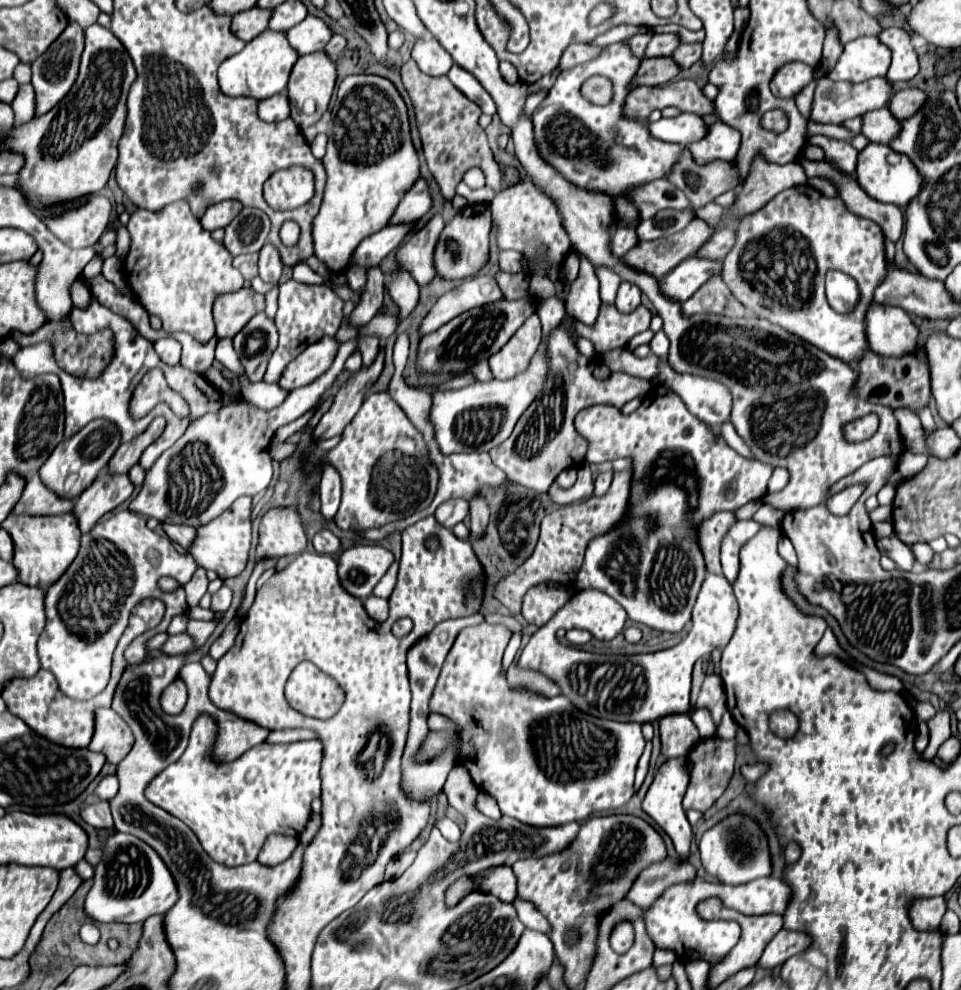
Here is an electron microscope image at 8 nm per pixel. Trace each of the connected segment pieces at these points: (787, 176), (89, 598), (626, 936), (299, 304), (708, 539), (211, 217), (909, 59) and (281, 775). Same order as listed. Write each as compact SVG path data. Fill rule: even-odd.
M757 157L757 161L753 161L751 175L737 193L735 205L729 209L731 211L729 219L739 221L739 217L751 215L777 193L797 185L805 185L807 179L809 177L799 161L787 165L771 165L767 161L761 161L761 157Z
M119 511L101 519L89 533L81 537L81 549L75 561L57 583L49 585L45 597L47 625L37 641L41 667L51 671L59 683L59 689L79 701L87 701L101 693L107 685L111 671L111 655L121 633L127 627L129 613L141 599L155 597L167 607L163 621L133 639L125 651L129 665L139 665L147 657L145 641L161 631L167 631L171 619L187 611L183 585L193 577L197 565L191 555L181 555L167 537L147 529L145 517ZM173 577L179 587L171 593L161 591L159 579Z
M619 923L611 935L611 945L617 953L625 953L630 949L634 941L634 931L632 923Z
M293 279L279 285L279 311L275 315L275 325L279 329L279 345L271 355L263 381L277 383L281 379L281 373L285 371L285 365L289 365L293 357L297 357L321 337L335 335L343 321L343 305L343 299L327 285L305 285Z
M721 511L699 525L699 543L701 543L703 555L705 555L705 565L707 565L709 573L717 573L717 575L721 573L719 545L721 545L721 539L725 537L727 529L733 523L735 523L735 515L731 511Z
M221 201L215 203L213 207L209 207L205 211L205 215L201 217L201 225L207 231L215 231L215 229L225 229L243 209L243 205L239 201Z
M891 27L891 29L885 29L879 33L879 41L883 45L887 45L893 53L893 59L891 59L885 79L891 85L897 81L913 79L919 71L919 61L917 61L917 53L909 41L909 35L903 29Z
M201 715L191 729L189 745L183 757L161 771L147 787L145 795L151 803L159 805L173 817L179 817L201 841L205 853L227 867L239 867L245 863L255 861L259 849L263 847L265 839L273 833L285 835L299 835L311 815L311 801L321 795L321 757L323 745L319 741L297 741L287 745L267 745L261 743L249 751L245 751L233 763L213 763L207 759L207 751L217 735L217 725L209 715Z

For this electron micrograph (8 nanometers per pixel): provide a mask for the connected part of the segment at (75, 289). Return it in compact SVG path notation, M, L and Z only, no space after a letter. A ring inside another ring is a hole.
M77 277L73 283L71 283L71 287L69 287L69 295L71 295L71 299L73 299L73 303L77 305L77 307L83 307L83 305L87 305L87 301L91 299L89 295L89 287L87 287L87 281L83 279L83 277Z

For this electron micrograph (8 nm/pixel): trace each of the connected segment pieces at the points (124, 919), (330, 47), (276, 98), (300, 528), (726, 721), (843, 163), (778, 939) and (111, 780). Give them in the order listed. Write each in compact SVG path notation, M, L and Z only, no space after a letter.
M115 833L103 843L103 857L95 865L93 887L85 897L85 913L99 923L143 923L151 915L163 915L177 901L177 885L161 857L141 839Z
M333 35L331 39L329 39L329 43L325 45L325 53L335 61L337 59L337 55L343 51L343 47L345 47L345 37L341 37L341 35Z
M279 93L279 95L273 95L273 97L265 99L265 101L261 101L257 115L265 123L287 119L289 117L289 99L287 99L287 95Z
M295 505L271 509L263 515L259 525L257 561L263 557L297 555L305 551L305 545L307 545L305 523L297 513Z
M725 713L723 719L721 719L721 723L719 723L717 737L721 737L721 739L735 739L737 729L739 729L739 725L735 723L735 719L731 719L731 715Z
M813 135L813 137L809 137L809 143L819 145L825 151L825 161L835 163L845 173L855 173L859 151L855 151L851 147L851 143L829 139L825 135Z
M781 929L775 935L775 939L767 945L763 957L759 959L759 967L779 967L789 957L809 949L811 943L813 943L813 939L809 937L809 933L797 933L797 931Z
M107 775L107 777L103 777L101 779L101 783L97 785L97 795L101 797L101 799L105 799L105 801L109 801L109 799L113 799L115 795L117 795L117 777L115 775Z

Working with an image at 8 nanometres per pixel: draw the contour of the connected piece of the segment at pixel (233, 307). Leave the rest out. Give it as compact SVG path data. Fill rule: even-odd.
M241 287L233 293L223 293L215 297L213 319L219 337L235 337L249 319L265 309L263 295L255 293L251 287Z

